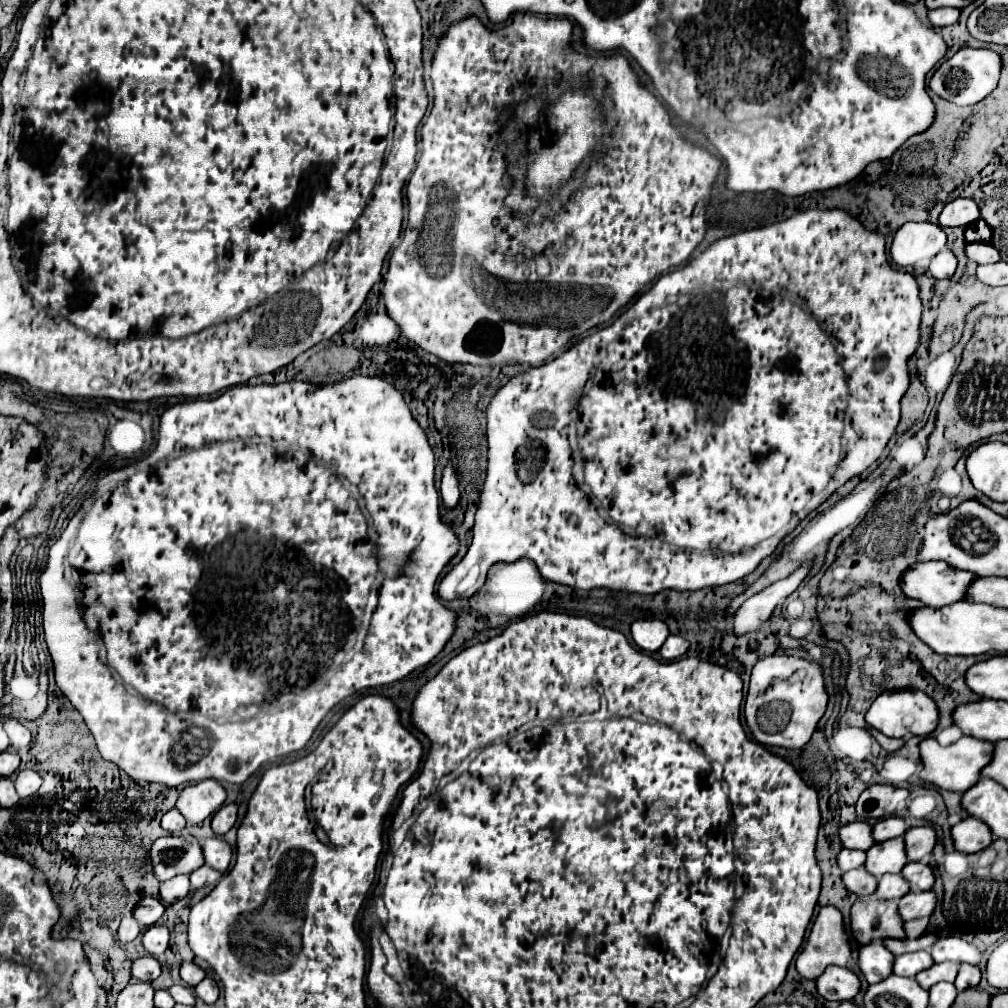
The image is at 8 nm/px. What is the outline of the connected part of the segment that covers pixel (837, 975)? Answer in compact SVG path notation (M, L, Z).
M828 967L816 979L818 993L828 1001L850 1001L860 989L858 977L848 967Z

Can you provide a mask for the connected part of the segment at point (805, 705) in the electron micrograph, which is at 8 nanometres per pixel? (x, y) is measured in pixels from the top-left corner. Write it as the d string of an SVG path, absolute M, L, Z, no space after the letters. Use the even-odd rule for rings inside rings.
M772 655L760 659L750 677L750 689L744 703L744 719L752 737L768 747L800 749L804 747L820 717L826 711L828 695L824 691L824 679L820 665L804 659Z

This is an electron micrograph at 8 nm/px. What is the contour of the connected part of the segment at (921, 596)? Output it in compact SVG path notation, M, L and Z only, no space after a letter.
M920 561L906 569L900 587L910 599L932 607L946 607L964 599L970 581L972 573L952 569L944 561Z

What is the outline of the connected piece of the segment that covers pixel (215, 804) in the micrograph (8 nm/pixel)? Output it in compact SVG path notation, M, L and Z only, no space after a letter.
M200 781L196 785L188 785L178 801L176 809L184 815L188 825L198 825L212 813L216 813L226 799L226 791L218 781Z

